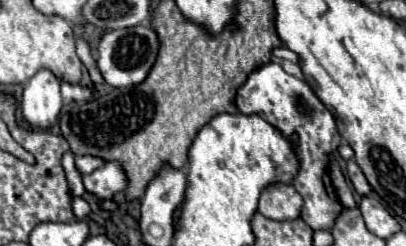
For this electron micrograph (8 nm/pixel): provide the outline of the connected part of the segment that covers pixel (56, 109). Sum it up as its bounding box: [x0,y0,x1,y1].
[20,69,64,129]

